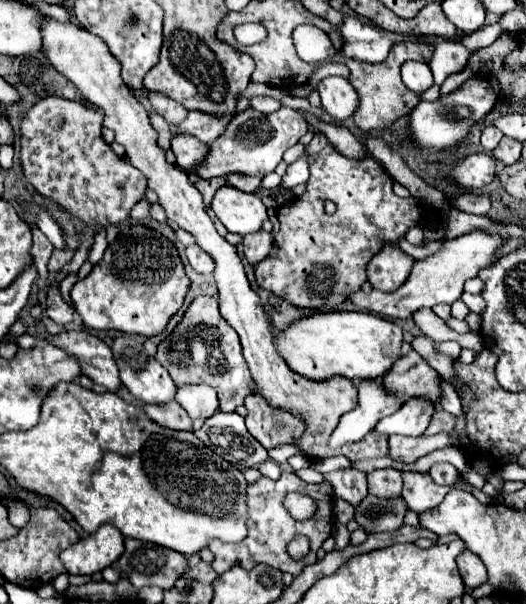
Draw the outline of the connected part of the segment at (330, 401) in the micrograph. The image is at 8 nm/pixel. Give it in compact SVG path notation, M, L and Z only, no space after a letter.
M46 18L42 22L42 52L48 56L50 64L64 74L70 82L76 84L80 94L100 106L104 110L104 126L112 128L116 132L116 142L126 148L126 156L132 166L136 166L148 180L148 188L152 188L158 194L158 202L164 206L168 220L178 224L182 230L190 232L196 238L196 244L206 250L206 254L212 256L216 262L214 278L218 286L218 304L222 318L236 330L240 336L242 352L248 362L248 368L252 372L256 392L264 396L272 406L290 410L306 420L306 432L300 440L294 444L304 450L308 458L326 458L334 454L344 454L350 460L364 460L364 458L378 458L388 456L388 438L380 438L374 432L370 432L364 440L356 444L346 444L340 450L328 448L328 438L334 432L338 420L342 414L350 412L356 406L356 388L350 380L344 376L334 376L322 382L314 382L310 378L302 378L300 374L294 374L290 366L286 366L286 360L278 356L276 348L276 336L272 328L272 320L268 310L262 306L260 296L250 288L250 282L244 274L244 266L236 254L236 248L228 244L214 228L214 222L210 220L202 194L192 186L188 174L180 170L176 164L166 162L166 152L158 146L158 132L152 128L148 120L148 112L144 106L132 96L128 86L120 78L120 64L110 54L108 46L88 30L82 30L74 22L56 22L52 18Z

